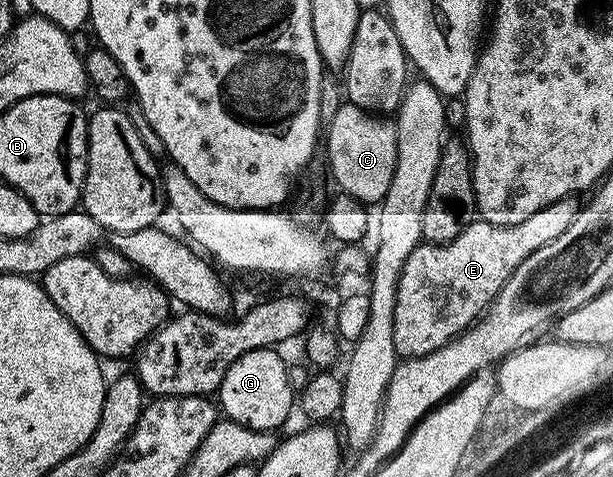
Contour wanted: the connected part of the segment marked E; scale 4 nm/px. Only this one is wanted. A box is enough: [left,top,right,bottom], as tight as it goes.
[393,195,581,359]

